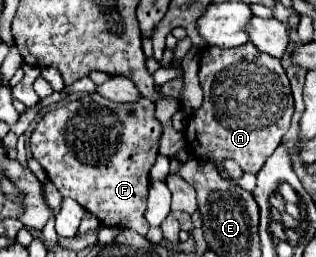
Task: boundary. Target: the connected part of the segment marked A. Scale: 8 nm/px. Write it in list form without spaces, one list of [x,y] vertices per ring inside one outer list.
[[[245,43],[235,49],[207,47],[201,51],[201,59],[199,59],[199,81],[205,91],[205,101],[203,107],[195,111],[187,123],[185,147],[199,161],[219,165],[223,159],[233,159],[241,165],[243,171],[259,173],[265,161],[269,159],[269,155],[281,145],[281,139],[287,133],[291,125],[291,117],[295,113],[291,85],[285,75],[285,69],[281,67],[281,61],[271,59],[271,55],[257,51],[253,43]]]

